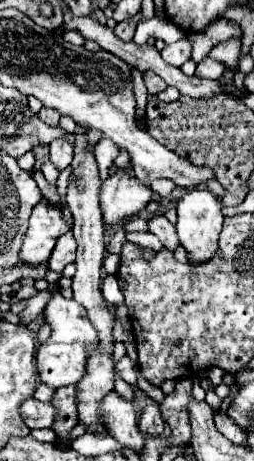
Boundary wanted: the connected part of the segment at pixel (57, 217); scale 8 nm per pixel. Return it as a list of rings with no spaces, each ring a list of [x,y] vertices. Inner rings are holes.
[[[43,199],[31,213],[29,217],[29,229],[23,237],[23,247],[21,247],[21,261],[19,263],[29,263],[37,265],[49,259],[53,245],[59,235],[63,235],[71,225],[67,225],[61,217],[61,209],[53,209],[47,205]]]

